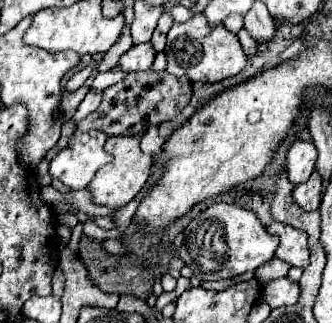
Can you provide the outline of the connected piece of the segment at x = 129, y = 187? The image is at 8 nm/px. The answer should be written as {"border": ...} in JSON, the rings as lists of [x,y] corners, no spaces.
{"border":[[[108,138],[106,144],[104,144],[104,150],[108,154],[112,154],[114,160],[110,164],[102,166],[96,172],[96,176],[86,186],[86,190],[90,190],[94,204],[108,206],[108,208],[122,208],[146,184],[146,180],[150,176],[150,168],[152,168],[152,156],[150,154],[144,154],[140,150],[140,140],[138,138]]]}

